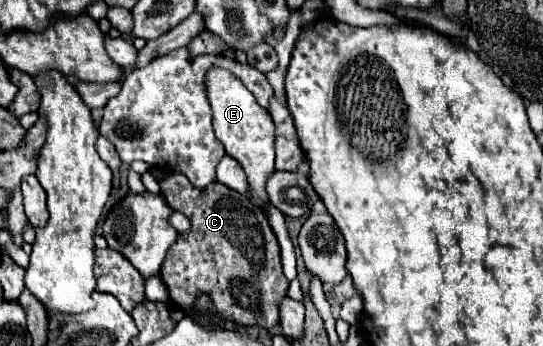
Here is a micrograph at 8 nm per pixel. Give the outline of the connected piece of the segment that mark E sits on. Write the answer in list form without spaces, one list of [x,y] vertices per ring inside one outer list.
[[[213,67],[207,73],[207,95],[213,109],[213,127],[217,139],[225,145],[227,155],[237,159],[247,175],[249,183],[249,199],[263,211],[269,203],[269,195],[265,189],[267,179],[275,173],[275,125],[271,121],[269,111],[263,111],[259,103],[255,103],[255,97],[225,69]]]

